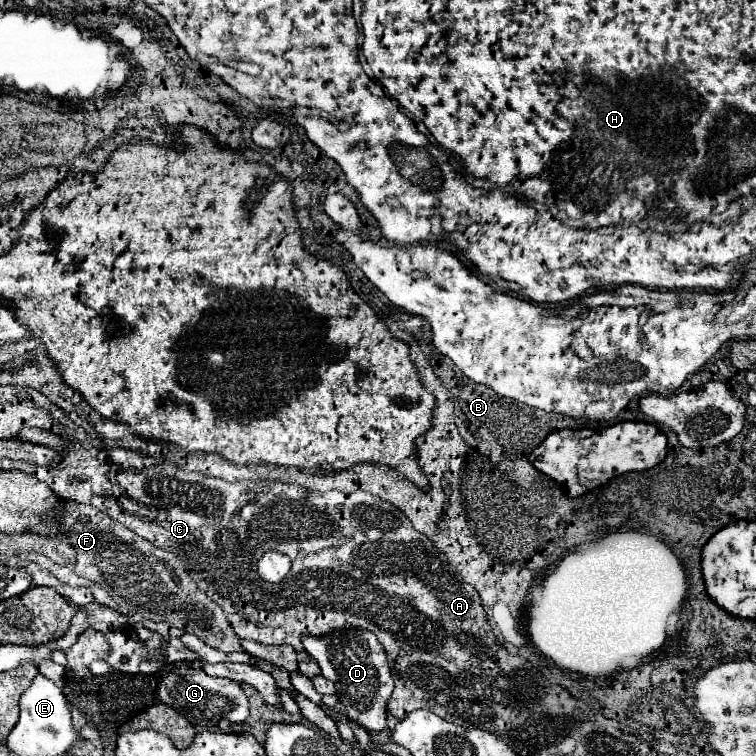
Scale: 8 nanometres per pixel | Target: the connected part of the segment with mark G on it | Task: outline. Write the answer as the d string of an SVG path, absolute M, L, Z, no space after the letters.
M180 667L170 671L170 675L166 675L158 687L158 697L166 705L174 707L180 715L184 715L198 731L214 727L214 721L218 719L242 723L248 717L248 697L244 695L240 683L224 677L210 677L202 669Z

